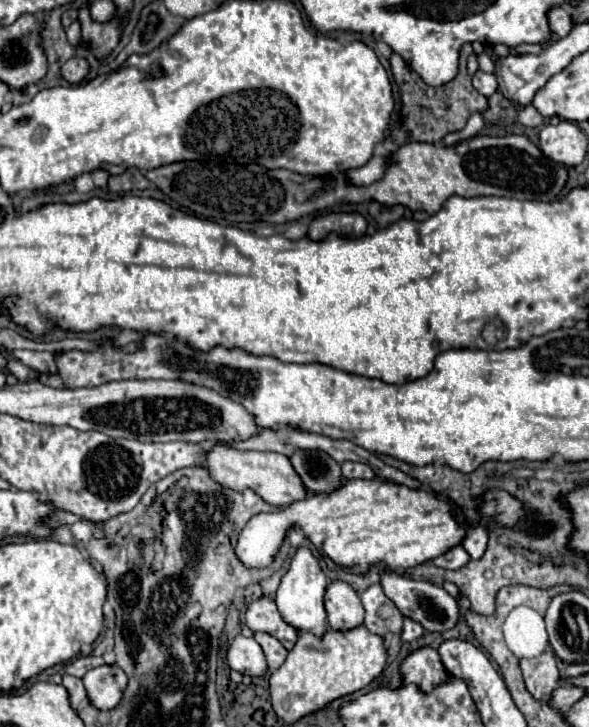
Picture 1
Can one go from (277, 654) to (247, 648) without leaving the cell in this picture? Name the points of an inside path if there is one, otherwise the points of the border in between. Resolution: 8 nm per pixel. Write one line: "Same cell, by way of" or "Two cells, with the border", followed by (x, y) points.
Two cells, with the border (254, 638), (259, 643), (259, 646), (261, 646), (261, 648), (263, 649), (266, 658), (266, 663), (268, 666), (268, 672)

